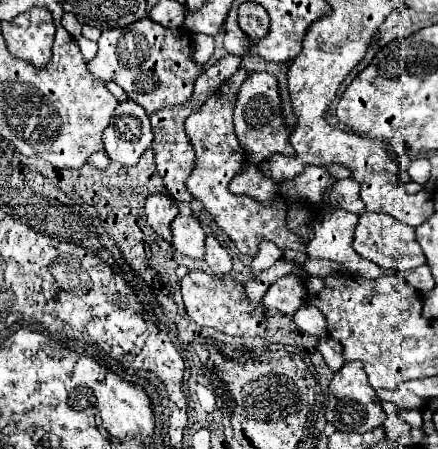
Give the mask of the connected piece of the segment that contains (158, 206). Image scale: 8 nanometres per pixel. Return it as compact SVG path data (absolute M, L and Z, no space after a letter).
M150 194L150 198L146 198L146 216L148 216L148 224L154 228L154 232L158 236L162 236L166 242L172 242L170 236L170 222L178 216L178 206L176 202L166 196L166 194Z

